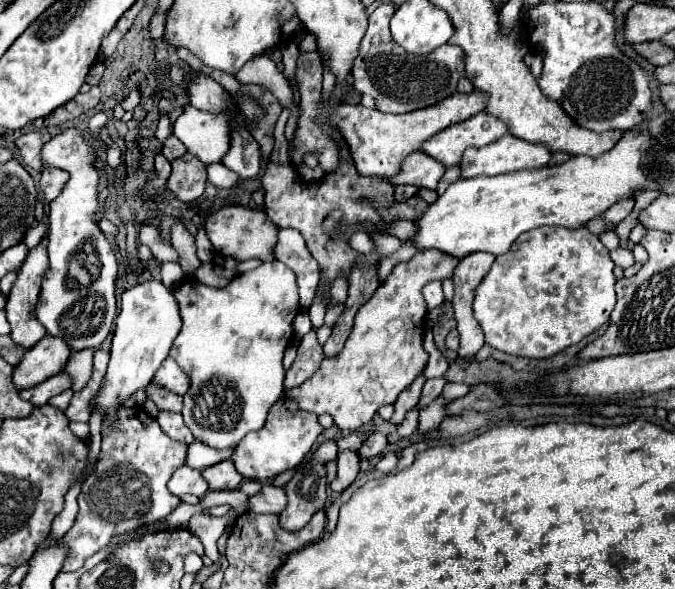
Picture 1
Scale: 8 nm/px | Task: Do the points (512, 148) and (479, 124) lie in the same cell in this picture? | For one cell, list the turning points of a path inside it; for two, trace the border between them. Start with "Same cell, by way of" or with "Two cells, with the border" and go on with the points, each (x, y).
Two cells, with the border (458, 165), (461, 161), (461, 156), (467, 148), (486, 146), (508, 133)

